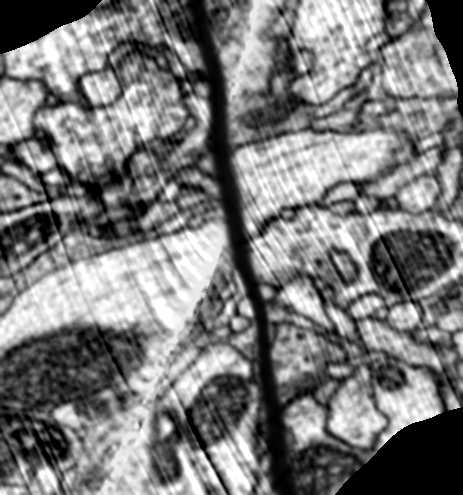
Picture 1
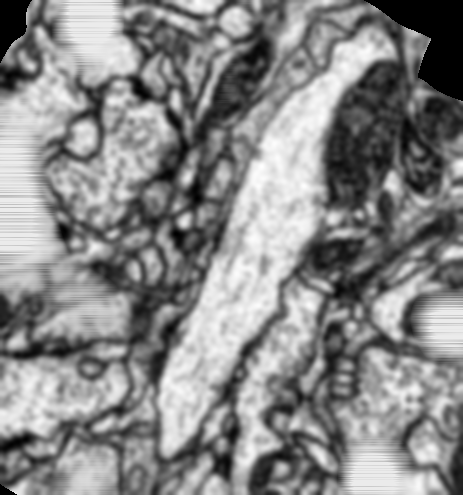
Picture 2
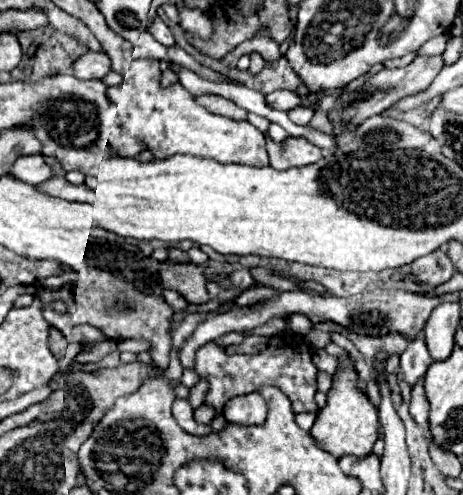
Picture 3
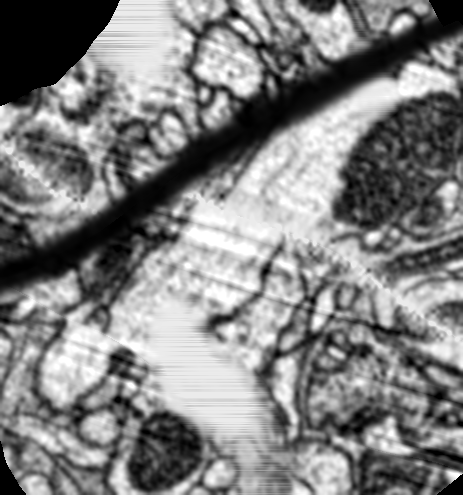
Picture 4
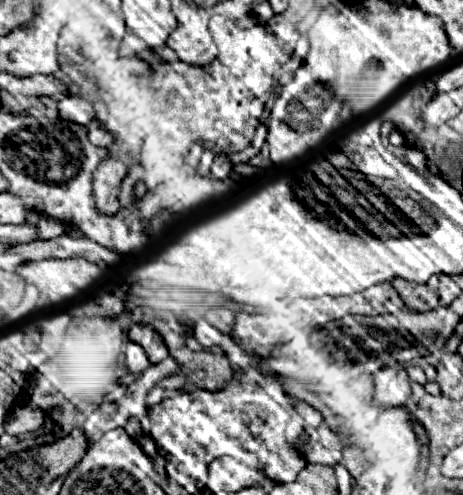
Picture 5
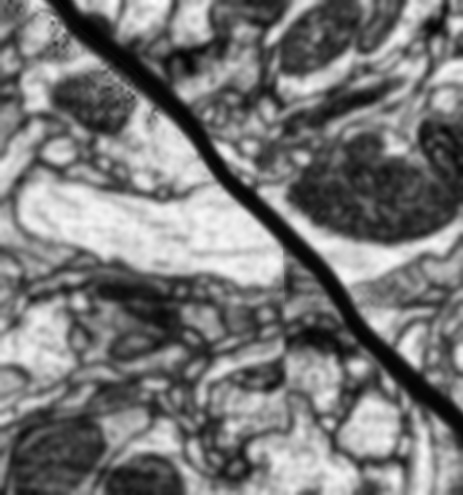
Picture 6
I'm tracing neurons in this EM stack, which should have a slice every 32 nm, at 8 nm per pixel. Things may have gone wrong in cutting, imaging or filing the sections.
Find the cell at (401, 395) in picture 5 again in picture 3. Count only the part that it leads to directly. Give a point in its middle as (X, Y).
(438, 333)

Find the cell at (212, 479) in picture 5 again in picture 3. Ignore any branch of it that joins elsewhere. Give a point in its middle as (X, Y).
(248, 409)

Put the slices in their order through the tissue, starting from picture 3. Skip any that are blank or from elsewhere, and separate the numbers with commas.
3, 6, 4, 1, 2, 5

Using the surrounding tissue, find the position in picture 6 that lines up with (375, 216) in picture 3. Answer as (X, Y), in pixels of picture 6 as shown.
(347, 231)

